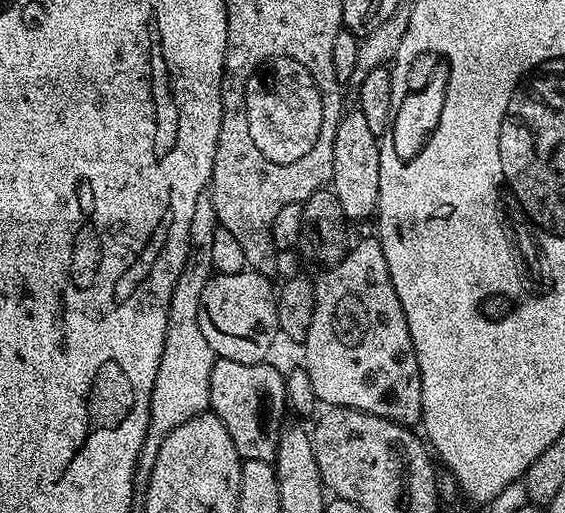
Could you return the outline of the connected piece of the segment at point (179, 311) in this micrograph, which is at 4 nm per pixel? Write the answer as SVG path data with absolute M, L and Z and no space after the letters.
M203 193L196 201L196 210L192 213L190 245L194 252L184 270L179 273L176 285L172 289L172 301L168 309L168 329L164 337L164 353L160 357L160 369L156 373L156 385L152 389L150 424L138 458L136 479L142 485L149 481L153 462L156 461L157 451L163 445L164 439L178 425L191 421L192 417L205 412L210 406L210 382L216 356L212 345L208 345L208 340L200 329L200 293L204 293L204 280L208 275L207 252L210 250L212 237L218 226L216 209L209 194Z

